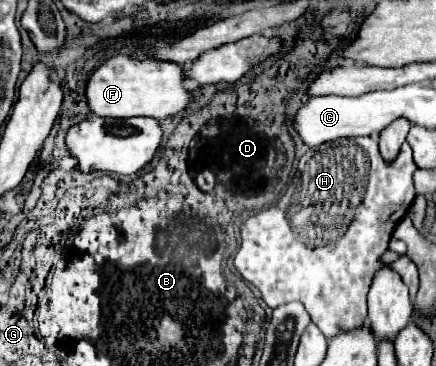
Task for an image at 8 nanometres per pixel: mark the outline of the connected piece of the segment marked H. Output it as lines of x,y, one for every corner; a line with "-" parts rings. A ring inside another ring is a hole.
354,137
350,139
350,145
334,145
334,143
324,143
320,147
314,147
310,149
308,153
304,153
298,161
298,169
294,173
294,179
290,183
290,187
286,189
286,193
276,201
272,203
270,207
262,209
262,211
256,211
252,217
246,217
240,225
240,249
234,257
234,267
236,271
248,281
252,283
264,303
268,307
278,307
278,305
284,305
284,303
290,303
290,301
300,301
304,303
306,311
310,313
312,321
320,327
320,331
326,335
326,337
334,337
340,329
354,329
358,325
362,325
366,321
366,295
368,295
368,289
370,289
370,283
372,283
372,277
374,273
384,267
384,263
380,263
380,257
382,253
388,249
388,241
392,237
392,231
394,227
398,225
398,221
408,213
416,193
414,193
414,185
412,185
412,173
416,171
416,165
412,161
412,149
408,143
402,145
402,151
398,153
398,159
394,159
394,163
386,163
386,159
382,159
380,155
380,149
378,149
378,141
374,137

